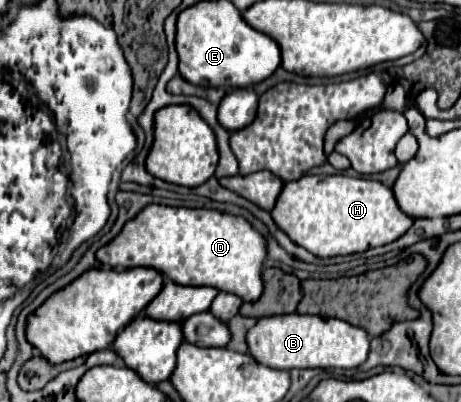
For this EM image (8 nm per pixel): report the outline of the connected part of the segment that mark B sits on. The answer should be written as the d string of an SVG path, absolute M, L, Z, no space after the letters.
M282 314L260 318L246 334L248 352L264 366L276 370L292 368L356 368L368 358L370 336L344 320L310 314Z

